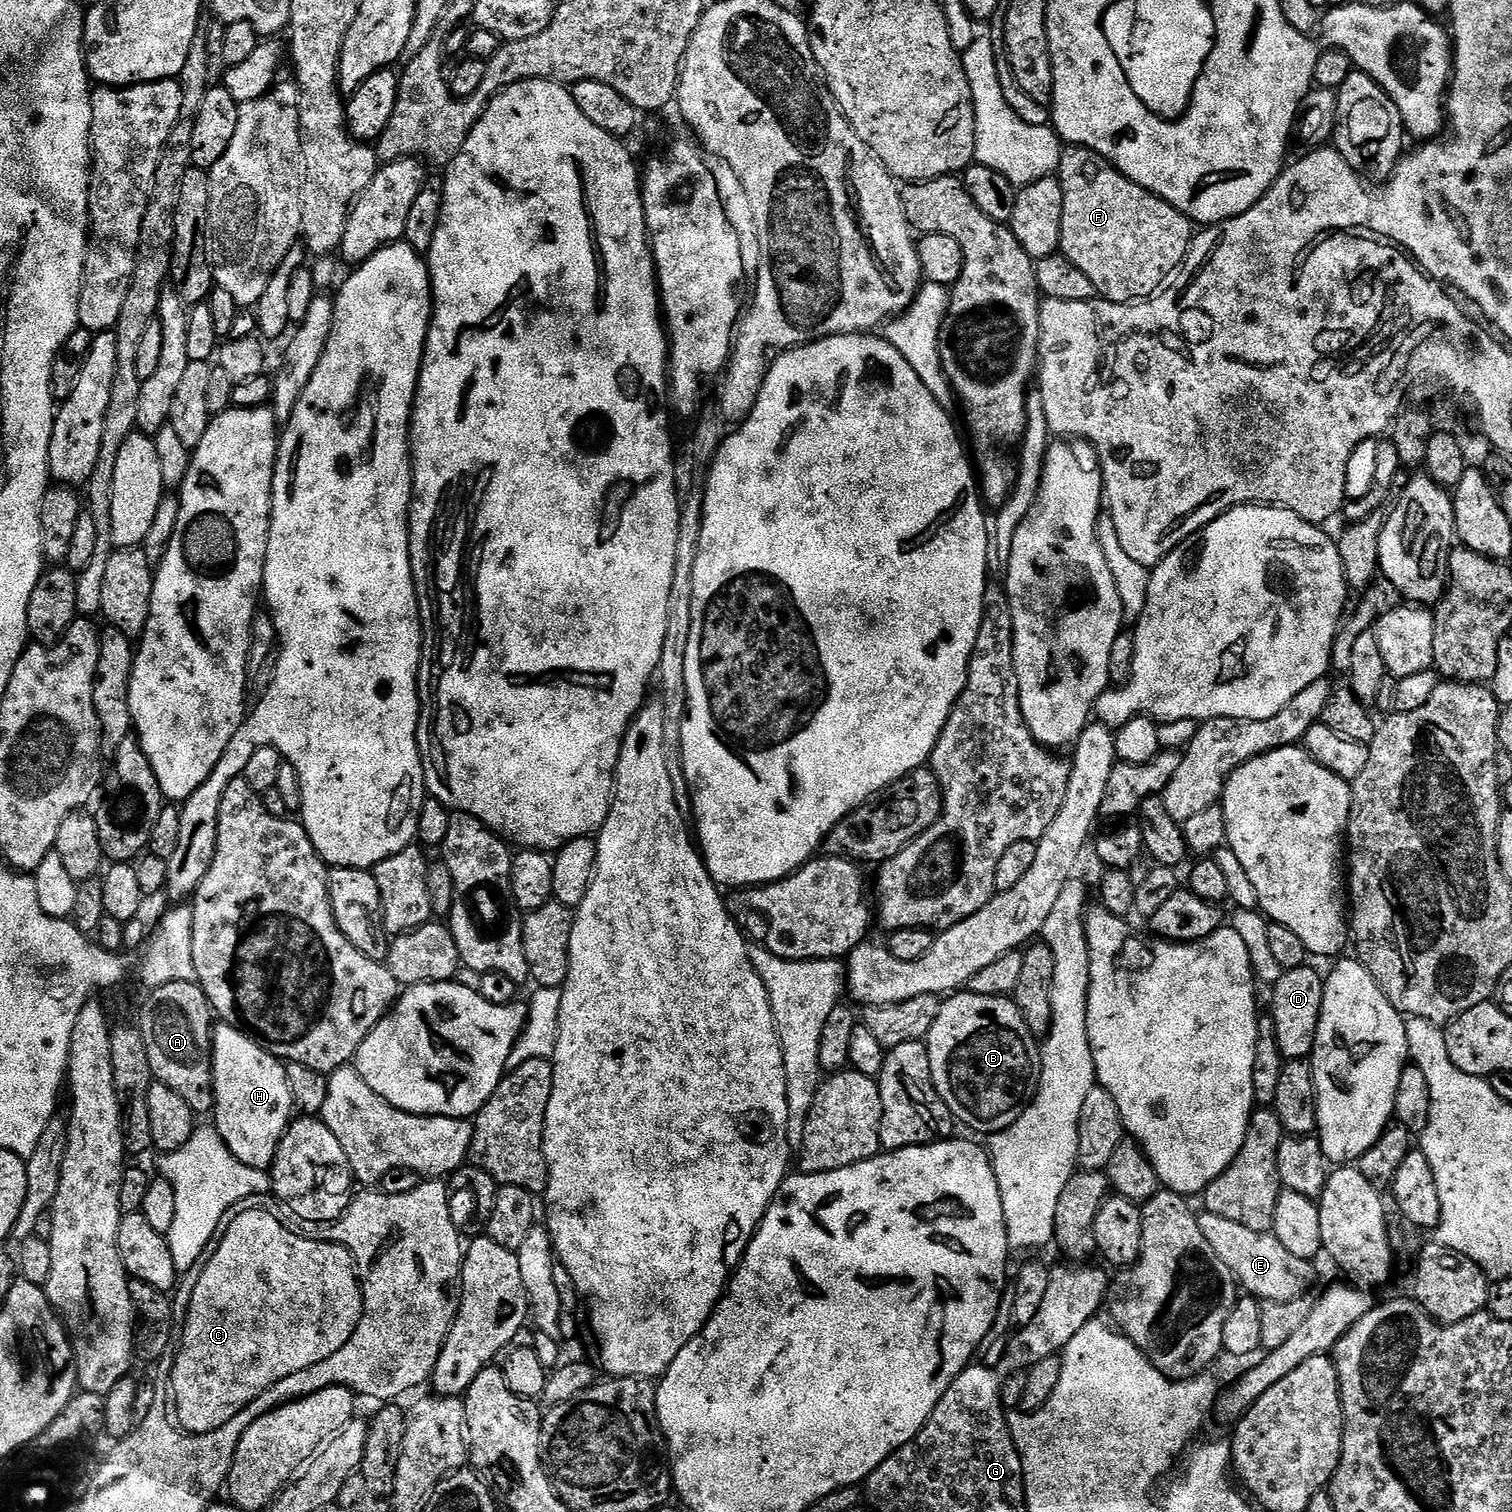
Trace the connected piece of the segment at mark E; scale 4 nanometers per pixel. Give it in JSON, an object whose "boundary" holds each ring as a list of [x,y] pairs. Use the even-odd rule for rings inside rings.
{"boundary":[[[1201,1211],[1198,1219],[1203,1237],[1206,1242],[1210,1242],[1210,1250],[1218,1254],[1226,1270],[1230,1270],[1237,1285],[1247,1295],[1273,1304],[1299,1300],[1309,1295],[1308,1291],[1316,1280],[1316,1272],[1312,1269],[1313,1261],[1290,1254],[1290,1250],[1286,1250],[1286,1246],[1282,1246],[1282,1242],[1278,1242],[1278,1238],[1271,1232],[1246,1230],[1246,1226],[1230,1222],[1230,1218],[1218,1218],[1218,1214],[1206,1211]]]}

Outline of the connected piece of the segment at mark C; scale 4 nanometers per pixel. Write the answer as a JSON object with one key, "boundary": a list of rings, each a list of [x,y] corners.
{"boundary":[[[251,1208],[245,1212],[237,1211],[227,1221],[218,1243],[211,1249],[207,1259],[203,1261],[203,1264],[205,1262],[204,1269],[202,1269],[203,1264],[199,1269],[200,1277],[197,1278],[196,1285],[192,1288],[192,1297],[188,1300],[188,1317],[184,1320],[184,1337],[181,1340],[179,1337],[178,1340],[180,1353],[176,1356],[176,1365],[172,1368],[172,1378],[170,1378],[180,1427],[193,1436],[213,1432],[226,1426],[226,1422],[230,1422],[230,1418],[234,1418],[246,1406],[250,1406],[250,1402],[254,1402],[254,1398],[258,1398],[263,1392],[270,1390],[270,1386],[282,1382],[282,1378],[290,1378],[290,1374],[298,1374],[298,1370],[306,1370],[306,1366],[318,1366],[318,1362],[326,1362],[326,1358],[330,1358],[330,1354],[338,1354],[338,1350],[342,1350],[342,1346],[346,1346],[350,1342],[360,1321],[364,1304],[360,1294],[356,1262],[351,1254],[339,1242],[329,1242],[327,1239],[325,1239],[326,1241],[311,1240],[308,1236],[299,1236],[298,1233],[291,1232],[276,1215],[275,1211],[264,1212],[260,1208]]]}

